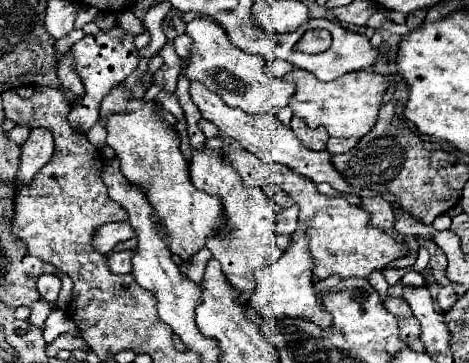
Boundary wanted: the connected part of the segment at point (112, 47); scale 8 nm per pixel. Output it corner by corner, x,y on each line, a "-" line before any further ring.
115,24
107,32
97,32
97,34
85,36
81,42
73,44
75,70
81,76
81,82
85,87
85,95
81,103
74,105
68,114
69,123
75,132
87,134
93,128
93,124
99,118
99,102
101,102
101,98
105,94
109,94
113,86
121,84
137,68
139,52
133,46
133,38
135,38
133,34
125,32
123,28
119,28

